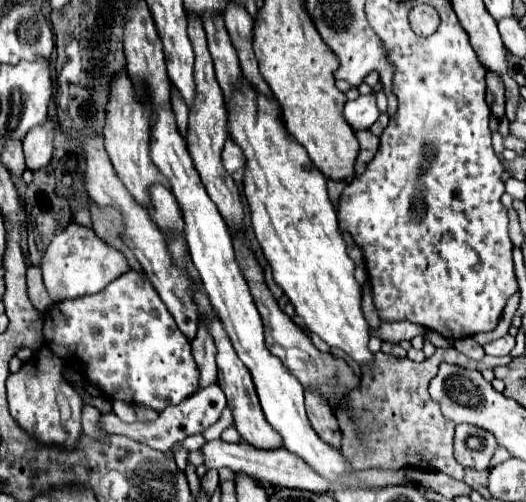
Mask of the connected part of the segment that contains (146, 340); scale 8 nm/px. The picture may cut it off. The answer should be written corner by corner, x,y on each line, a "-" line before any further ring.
130,269
122,277
114,279
100,293
80,299
68,299
64,303
52,303
44,311
44,341
50,343
50,349
60,359
70,359
84,377
98,383
102,393
112,401
118,399
162,411
164,407
176,405
184,397
192,395
192,387
196,387
198,375
190,343
176,327
174,317
168,313
166,305
158,297
144,271

